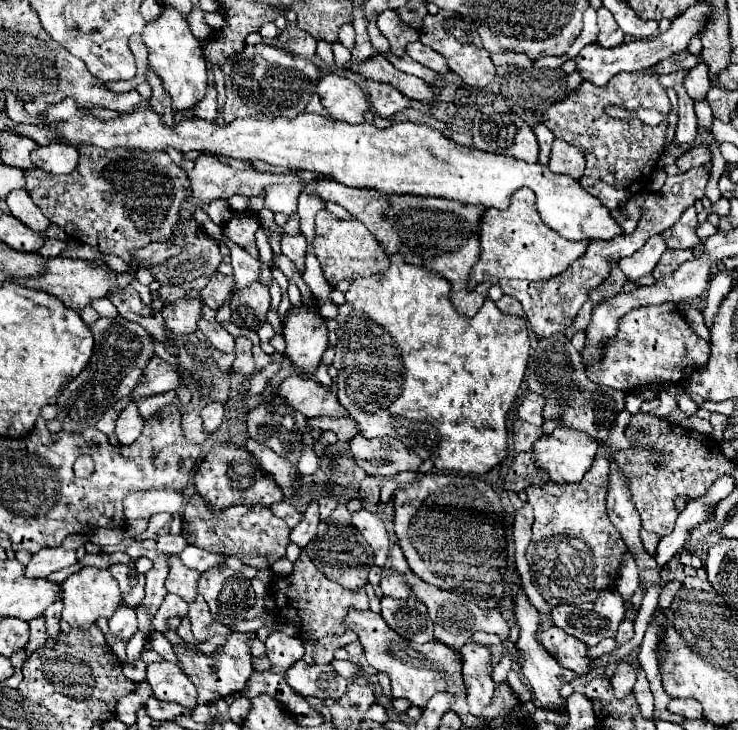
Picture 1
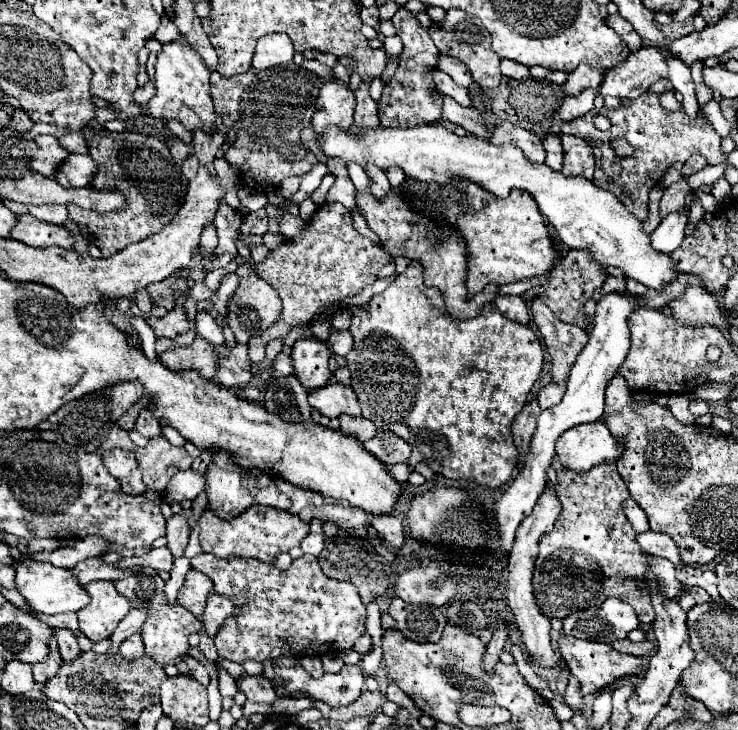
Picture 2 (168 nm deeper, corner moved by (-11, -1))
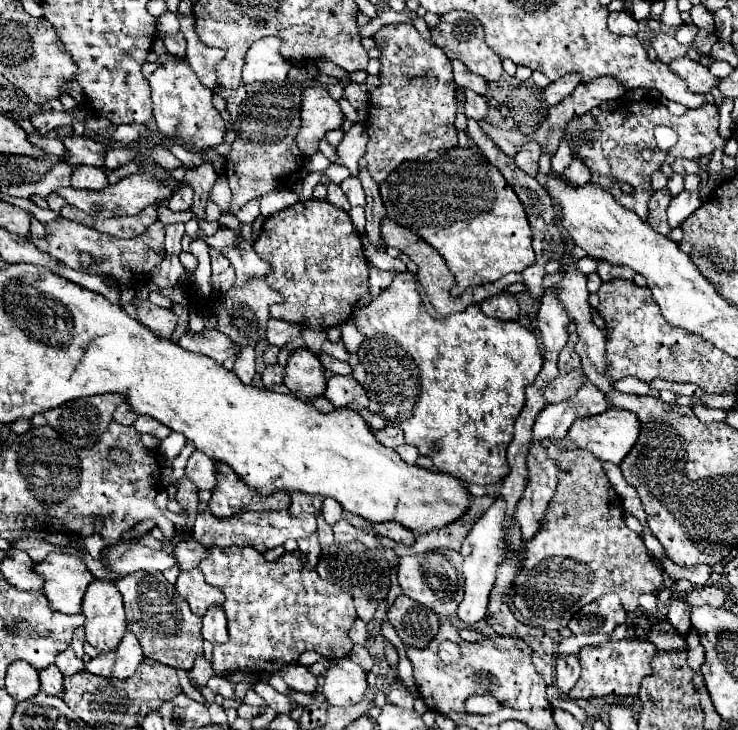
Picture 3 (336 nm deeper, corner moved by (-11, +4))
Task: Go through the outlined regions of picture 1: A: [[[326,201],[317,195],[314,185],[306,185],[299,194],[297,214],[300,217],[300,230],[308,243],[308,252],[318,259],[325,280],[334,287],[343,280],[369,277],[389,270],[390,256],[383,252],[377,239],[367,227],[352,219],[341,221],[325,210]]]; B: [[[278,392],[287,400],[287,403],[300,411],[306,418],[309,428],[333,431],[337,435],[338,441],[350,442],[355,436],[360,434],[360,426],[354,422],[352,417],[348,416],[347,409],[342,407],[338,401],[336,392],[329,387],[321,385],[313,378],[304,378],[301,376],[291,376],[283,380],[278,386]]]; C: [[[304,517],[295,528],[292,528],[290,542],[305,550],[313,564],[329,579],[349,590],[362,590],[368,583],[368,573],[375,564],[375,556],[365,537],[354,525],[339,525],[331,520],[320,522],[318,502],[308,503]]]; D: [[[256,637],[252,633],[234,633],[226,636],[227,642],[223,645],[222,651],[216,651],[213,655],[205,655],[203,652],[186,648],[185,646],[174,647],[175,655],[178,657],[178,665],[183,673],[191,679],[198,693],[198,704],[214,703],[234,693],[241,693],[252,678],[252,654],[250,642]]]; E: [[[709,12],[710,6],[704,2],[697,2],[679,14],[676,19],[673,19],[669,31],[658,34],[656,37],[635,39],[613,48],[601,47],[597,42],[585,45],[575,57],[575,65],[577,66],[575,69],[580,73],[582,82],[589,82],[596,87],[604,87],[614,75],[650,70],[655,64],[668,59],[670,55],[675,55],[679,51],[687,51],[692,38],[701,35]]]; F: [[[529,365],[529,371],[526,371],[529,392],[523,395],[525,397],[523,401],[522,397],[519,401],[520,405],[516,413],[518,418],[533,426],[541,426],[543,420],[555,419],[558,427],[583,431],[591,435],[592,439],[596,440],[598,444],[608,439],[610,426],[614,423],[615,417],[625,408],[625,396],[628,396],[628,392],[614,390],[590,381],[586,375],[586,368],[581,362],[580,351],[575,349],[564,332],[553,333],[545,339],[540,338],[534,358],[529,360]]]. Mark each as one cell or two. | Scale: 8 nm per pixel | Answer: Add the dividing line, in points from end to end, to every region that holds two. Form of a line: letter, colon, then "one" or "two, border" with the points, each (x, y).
A: two, border (324, 208), (321, 208), (314, 215), (313, 239), (310, 244)
B: two, border (347, 416), (319, 415), (306, 420)
C: two, border (320, 522), (317, 525), (316, 534), (305, 549)
D: one
E: one
F: two, border (529, 391), (537, 392), (544, 398), (542, 408), (542, 417), (544, 419)

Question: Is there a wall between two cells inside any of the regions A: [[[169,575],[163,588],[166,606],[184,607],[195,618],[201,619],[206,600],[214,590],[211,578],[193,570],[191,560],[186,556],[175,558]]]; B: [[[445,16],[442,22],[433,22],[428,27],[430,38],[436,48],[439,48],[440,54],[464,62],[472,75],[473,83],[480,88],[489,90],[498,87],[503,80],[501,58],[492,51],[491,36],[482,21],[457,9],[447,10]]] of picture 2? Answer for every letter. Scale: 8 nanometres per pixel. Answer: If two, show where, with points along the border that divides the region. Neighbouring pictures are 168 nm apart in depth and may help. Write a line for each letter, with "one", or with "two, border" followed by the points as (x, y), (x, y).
A: two, border (192, 570), (184, 576), (184, 581), (177, 590), (177, 605)
B: one

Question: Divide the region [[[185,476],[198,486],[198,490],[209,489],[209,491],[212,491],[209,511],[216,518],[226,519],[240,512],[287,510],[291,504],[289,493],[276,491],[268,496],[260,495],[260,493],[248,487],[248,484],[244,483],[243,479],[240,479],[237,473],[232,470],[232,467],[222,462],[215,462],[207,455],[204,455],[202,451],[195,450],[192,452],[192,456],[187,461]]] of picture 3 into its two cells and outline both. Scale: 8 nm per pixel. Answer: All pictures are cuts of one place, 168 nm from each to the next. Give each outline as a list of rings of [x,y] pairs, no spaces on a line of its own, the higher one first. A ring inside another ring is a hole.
[[[193,451],[187,461],[185,476],[198,486],[198,490],[212,491],[218,484],[216,462],[202,451]]]
[[[216,462],[216,488],[212,490],[209,511],[216,518],[226,519],[240,512],[287,510],[291,504],[290,494],[276,491],[263,496],[253,491],[243,479],[222,462]]]

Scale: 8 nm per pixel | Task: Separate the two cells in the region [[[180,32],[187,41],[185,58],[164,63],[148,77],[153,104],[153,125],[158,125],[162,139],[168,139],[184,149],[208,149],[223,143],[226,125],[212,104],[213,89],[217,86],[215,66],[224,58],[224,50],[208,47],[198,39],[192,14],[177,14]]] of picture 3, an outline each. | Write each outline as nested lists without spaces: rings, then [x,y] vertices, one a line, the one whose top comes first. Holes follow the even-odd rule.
[[[177,14],[180,21],[180,32],[187,41],[186,62],[196,73],[200,83],[213,90],[217,86],[215,66],[224,58],[224,50],[208,47],[198,39],[195,30],[195,19],[192,14]]]
[[[174,58],[164,63],[148,77],[153,104],[153,125],[158,125],[162,139],[168,139],[184,149],[208,149],[223,143],[226,125],[212,104],[213,90],[200,83],[186,58]]]

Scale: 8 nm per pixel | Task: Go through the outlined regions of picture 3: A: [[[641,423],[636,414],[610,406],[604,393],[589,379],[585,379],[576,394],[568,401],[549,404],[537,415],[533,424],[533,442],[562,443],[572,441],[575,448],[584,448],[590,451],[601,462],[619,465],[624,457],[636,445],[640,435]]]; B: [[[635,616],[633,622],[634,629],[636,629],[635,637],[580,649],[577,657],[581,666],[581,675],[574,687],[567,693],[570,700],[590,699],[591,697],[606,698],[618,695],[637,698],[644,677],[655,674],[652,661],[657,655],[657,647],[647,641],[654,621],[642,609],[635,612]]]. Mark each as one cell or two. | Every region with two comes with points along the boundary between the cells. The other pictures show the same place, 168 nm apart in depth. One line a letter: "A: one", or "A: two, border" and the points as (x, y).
A: two, border (610, 406), (598, 414), (583, 416), (577, 419), (569, 427), (566, 435), (567, 438)
B: one

